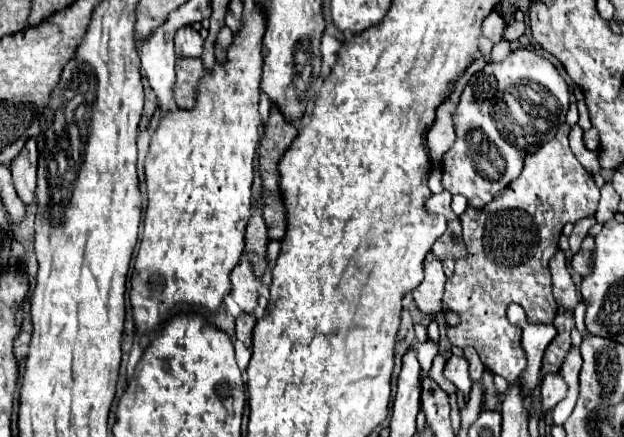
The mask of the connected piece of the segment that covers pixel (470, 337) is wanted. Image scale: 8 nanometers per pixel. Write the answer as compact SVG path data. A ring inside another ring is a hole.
M562 123L552 141L524 159L520 177L492 199L492 203L480 211L468 209L474 213L468 221L464 213L460 215L468 259L458 259L454 275L446 281L442 313L454 311L460 317L458 325L446 325L446 337L450 345L460 349L474 347L486 369L504 377L508 383L518 381L526 367L526 357L520 347L522 329L508 321L506 309L510 303L518 303L526 311L528 323L548 325L554 321L558 305L552 297L548 261L556 253L562 227L596 215L600 199L592 175L568 147L568 133L570 125Z

